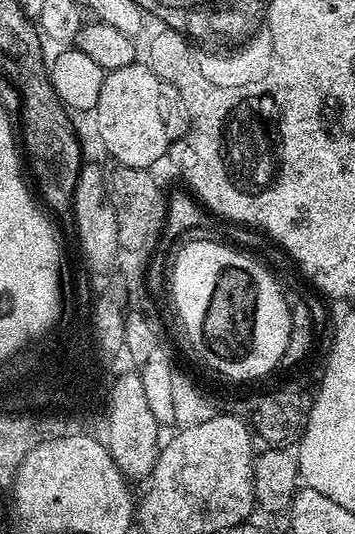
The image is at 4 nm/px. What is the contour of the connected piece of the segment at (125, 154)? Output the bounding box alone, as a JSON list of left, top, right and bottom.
[97,60,172,169]

